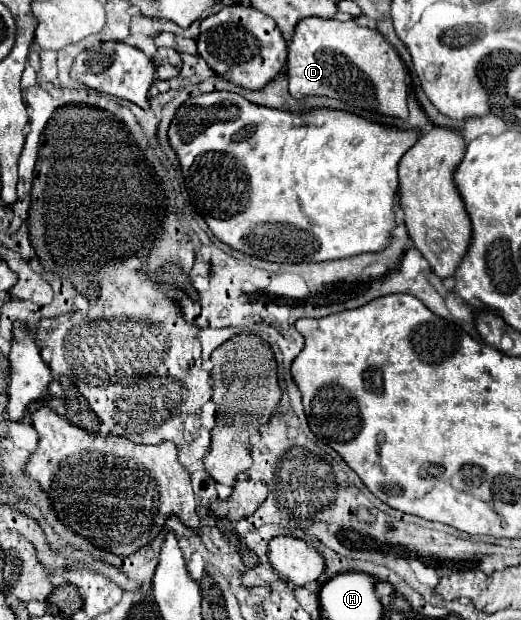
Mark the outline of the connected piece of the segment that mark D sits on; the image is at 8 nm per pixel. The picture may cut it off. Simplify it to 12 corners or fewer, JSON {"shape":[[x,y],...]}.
{"shape":[[301,19],[289,93],[407,117],[409,75],[379,31]]}

